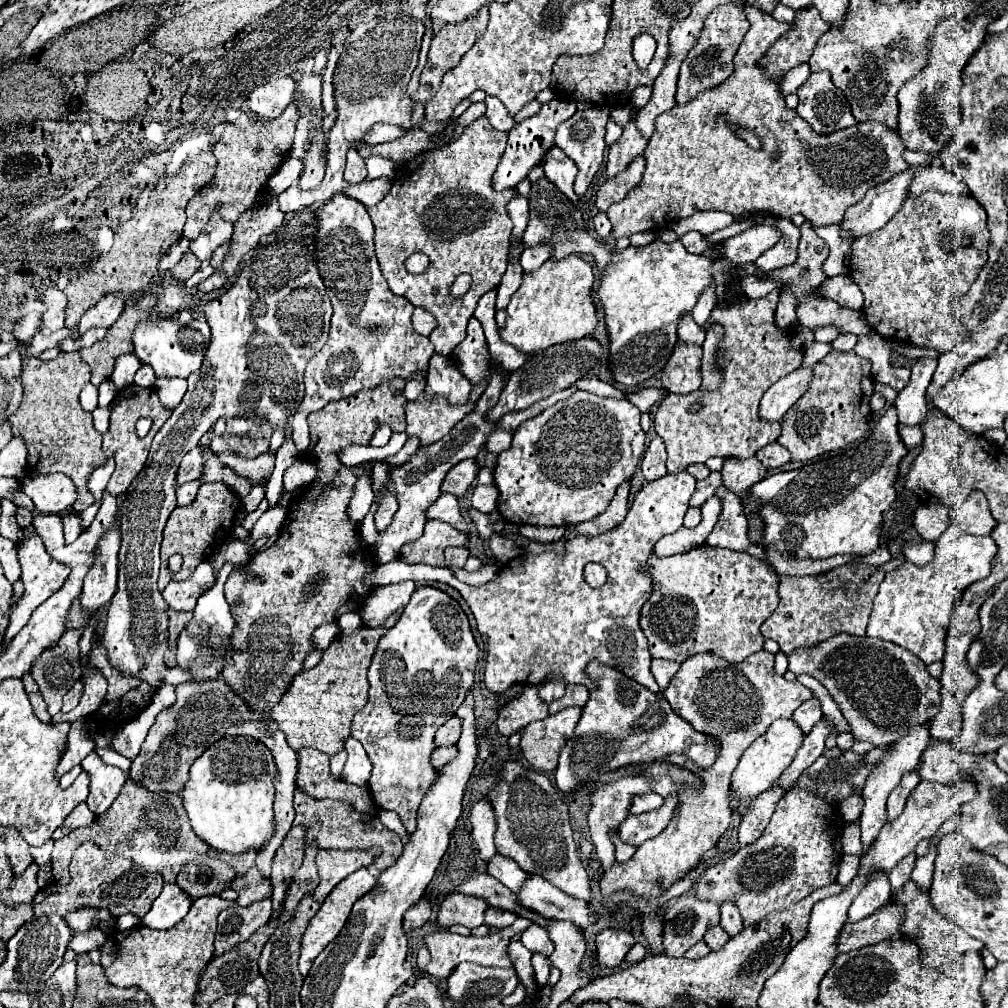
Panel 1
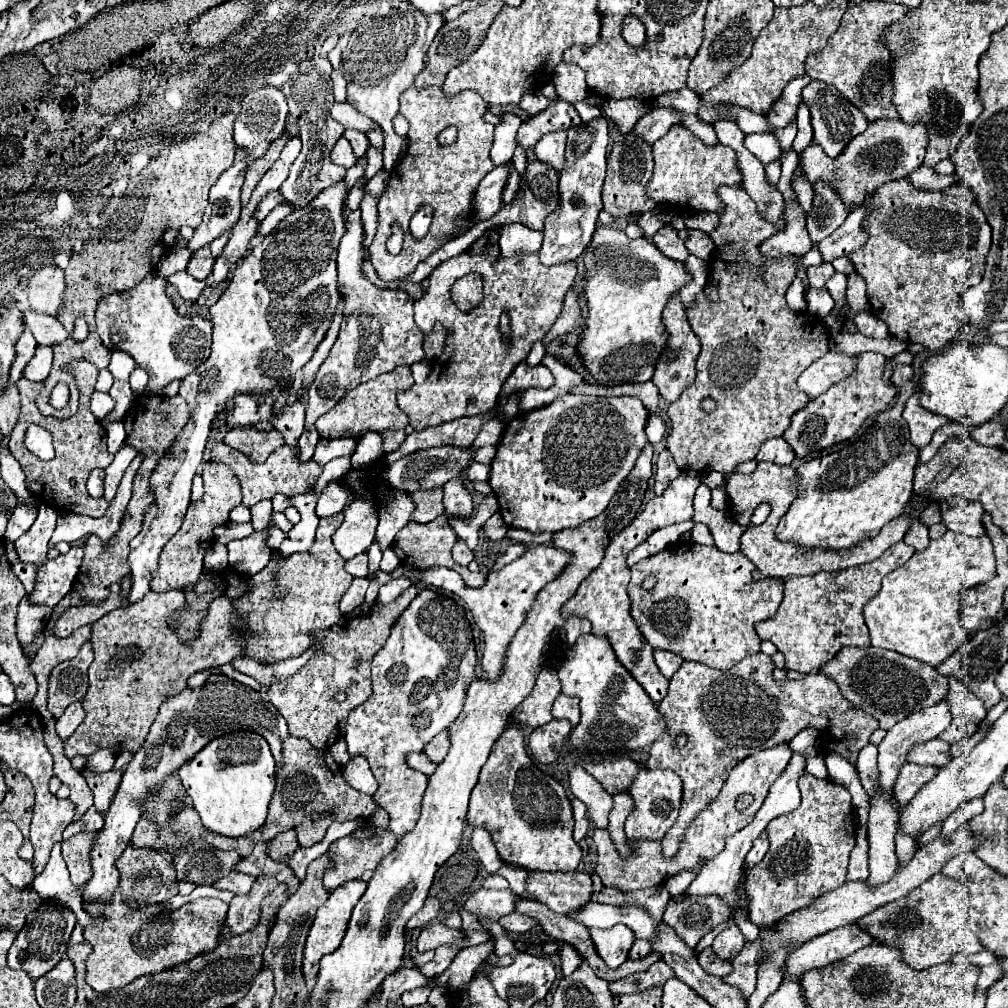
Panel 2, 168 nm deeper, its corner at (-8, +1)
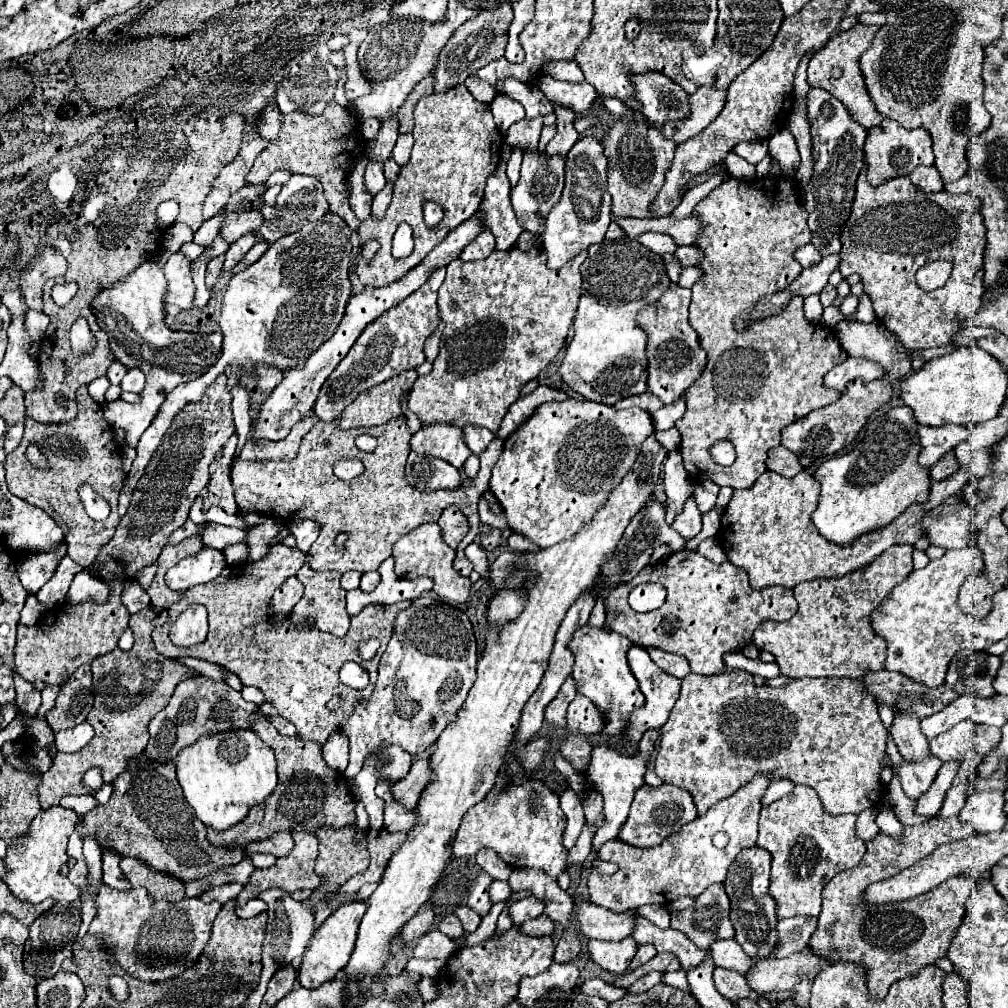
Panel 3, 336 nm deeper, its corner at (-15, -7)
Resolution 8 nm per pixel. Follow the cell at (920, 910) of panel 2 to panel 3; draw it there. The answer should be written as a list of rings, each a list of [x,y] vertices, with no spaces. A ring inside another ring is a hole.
[[[929,818],[921,824],[907,826],[903,840],[891,840],[891,836],[883,832],[875,840],[869,840],[861,864],[853,870],[839,872],[823,888],[823,910],[819,914],[819,926],[813,932],[809,944],[813,952],[831,956],[831,960],[863,964],[867,968],[867,986],[875,998],[883,998],[895,980],[917,976],[925,966],[945,958],[951,940],[963,924],[967,898],[975,886],[969,876],[949,878],[935,890],[899,904],[871,908],[861,904],[861,894],[869,884],[890,878],[911,867],[931,854],[937,846],[973,834],[975,830],[967,824],[961,824],[957,818]]]

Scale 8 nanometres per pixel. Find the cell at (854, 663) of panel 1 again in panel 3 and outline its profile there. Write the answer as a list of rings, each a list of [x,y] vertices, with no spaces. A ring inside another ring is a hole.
[[[867,670],[861,678],[865,690],[875,698],[877,704],[889,706],[893,712],[913,712],[917,718],[927,718],[939,710],[943,710],[947,704],[951,704],[959,694],[955,694],[947,684],[941,684],[937,688],[929,688],[901,672],[889,672],[889,670]]]

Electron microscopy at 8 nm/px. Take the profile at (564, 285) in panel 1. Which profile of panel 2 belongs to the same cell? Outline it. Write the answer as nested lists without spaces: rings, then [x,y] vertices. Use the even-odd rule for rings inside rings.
[[[570,290],[566,294],[566,300],[564,300],[564,308],[562,308],[562,314],[558,316],[556,324],[550,328],[550,332],[544,336],[544,344],[548,344],[552,338],[556,336],[562,336],[562,334],[568,334],[568,332],[576,332],[580,330],[582,326],[582,314],[580,314],[580,306],[578,306],[578,298],[576,298],[576,292]]]

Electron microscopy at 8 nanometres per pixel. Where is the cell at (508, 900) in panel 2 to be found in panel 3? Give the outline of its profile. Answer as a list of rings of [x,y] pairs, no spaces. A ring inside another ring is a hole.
[[[527,896],[523,900],[517,900],[511,904],[509,908],[509,918],[513,920],[513,924],[523,924],[525,920],[531,920],[531,918],[537,918],[539,914],[543,912],[543,904],[533,898],[533,896]]]

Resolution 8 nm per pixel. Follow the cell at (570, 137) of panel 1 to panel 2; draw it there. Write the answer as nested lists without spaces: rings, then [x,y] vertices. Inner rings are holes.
[[[598,116],[588,124],[580,124],[568,130],[566,164],[560,170],[560,208],[544,220],[544,242],[540,248],[540,262],[544,266],[576,260],[588,246],[598,214],[602,210],[602,184],[606,176],[606,146],[608,146],[608,122]]]

